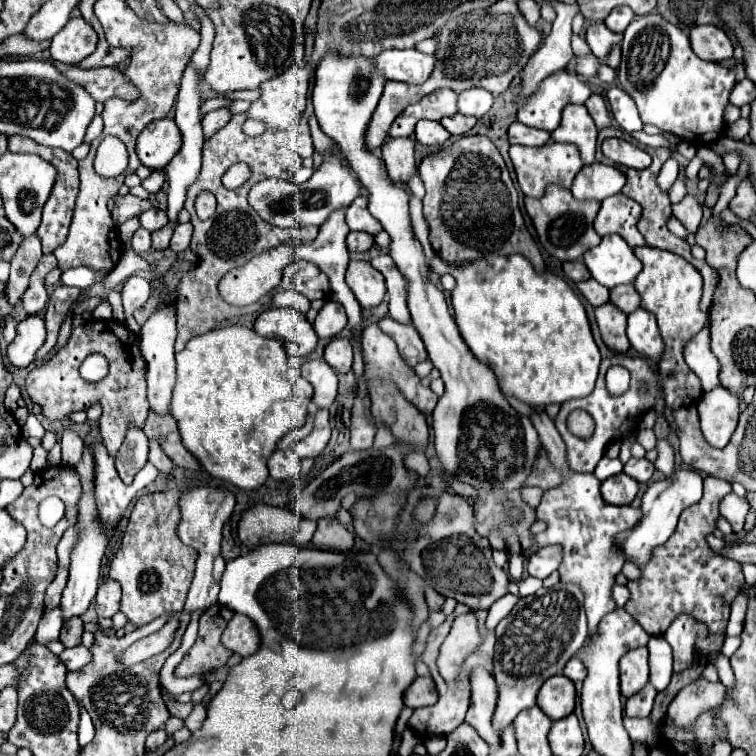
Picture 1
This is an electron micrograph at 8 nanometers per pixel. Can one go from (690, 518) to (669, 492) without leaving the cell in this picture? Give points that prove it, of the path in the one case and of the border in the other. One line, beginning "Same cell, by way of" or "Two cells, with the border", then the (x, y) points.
Two cells, with the border (640, 568), (649, 562), (653, 549), (665, 543), (673, 535), (681, 513), (701, 500), (704, 489), (703, 479)

